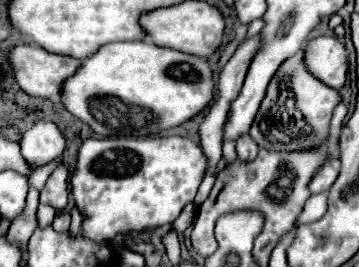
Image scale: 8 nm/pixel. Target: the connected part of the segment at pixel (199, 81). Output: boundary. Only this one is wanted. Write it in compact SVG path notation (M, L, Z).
M148 40L112 42L102 46L94 56L82 62L80 70L64 82L64 106L70 114L86 122L104 138L114 136L154 136L192 120L214 98L214 72L206 58L186 54L174 48L164 48Z

